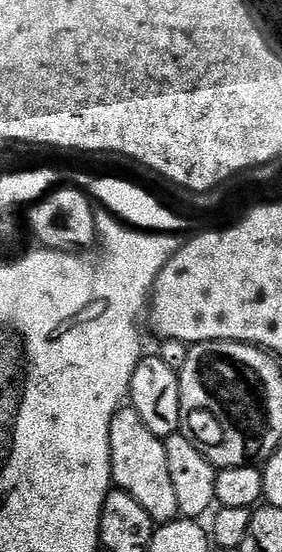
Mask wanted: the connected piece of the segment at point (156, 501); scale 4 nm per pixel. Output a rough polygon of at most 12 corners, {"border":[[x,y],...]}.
{"border":[[132,407],[110,428],[112,481],[158,525],[179,520],[163,438]]}

